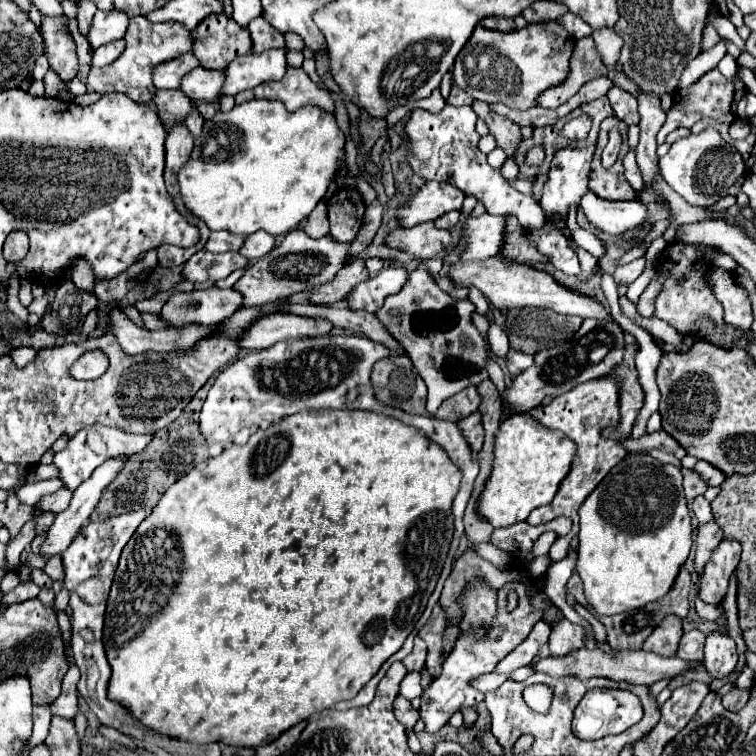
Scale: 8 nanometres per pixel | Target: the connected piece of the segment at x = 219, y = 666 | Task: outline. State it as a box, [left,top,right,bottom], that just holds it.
[102,410,462,748]

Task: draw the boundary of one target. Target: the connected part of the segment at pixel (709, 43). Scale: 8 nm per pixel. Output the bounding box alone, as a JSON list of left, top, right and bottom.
[704,22,722,50]

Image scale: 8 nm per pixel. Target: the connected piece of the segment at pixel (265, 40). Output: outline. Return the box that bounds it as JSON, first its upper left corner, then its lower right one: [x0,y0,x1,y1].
[248,16,274,52]

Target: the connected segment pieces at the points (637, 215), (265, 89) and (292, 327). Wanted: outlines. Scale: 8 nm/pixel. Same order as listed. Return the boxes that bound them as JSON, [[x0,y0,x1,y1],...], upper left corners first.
[[578,190,646,234],[254,66,334,114],[240,314,332,350]]

